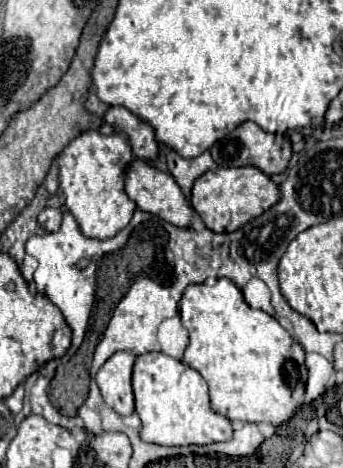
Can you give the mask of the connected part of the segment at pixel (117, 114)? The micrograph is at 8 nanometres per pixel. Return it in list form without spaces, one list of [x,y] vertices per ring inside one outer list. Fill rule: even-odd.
[[[110,107],[110,111],[104,115],[104,119],[106,119],[106,123],[116,125],[118,131],[124,131],[130,137],[134,157],[138,157],[142,161],[158,159],[158,141],[156,141],[156,133],[150,123],[132,115],[124,107]]]

